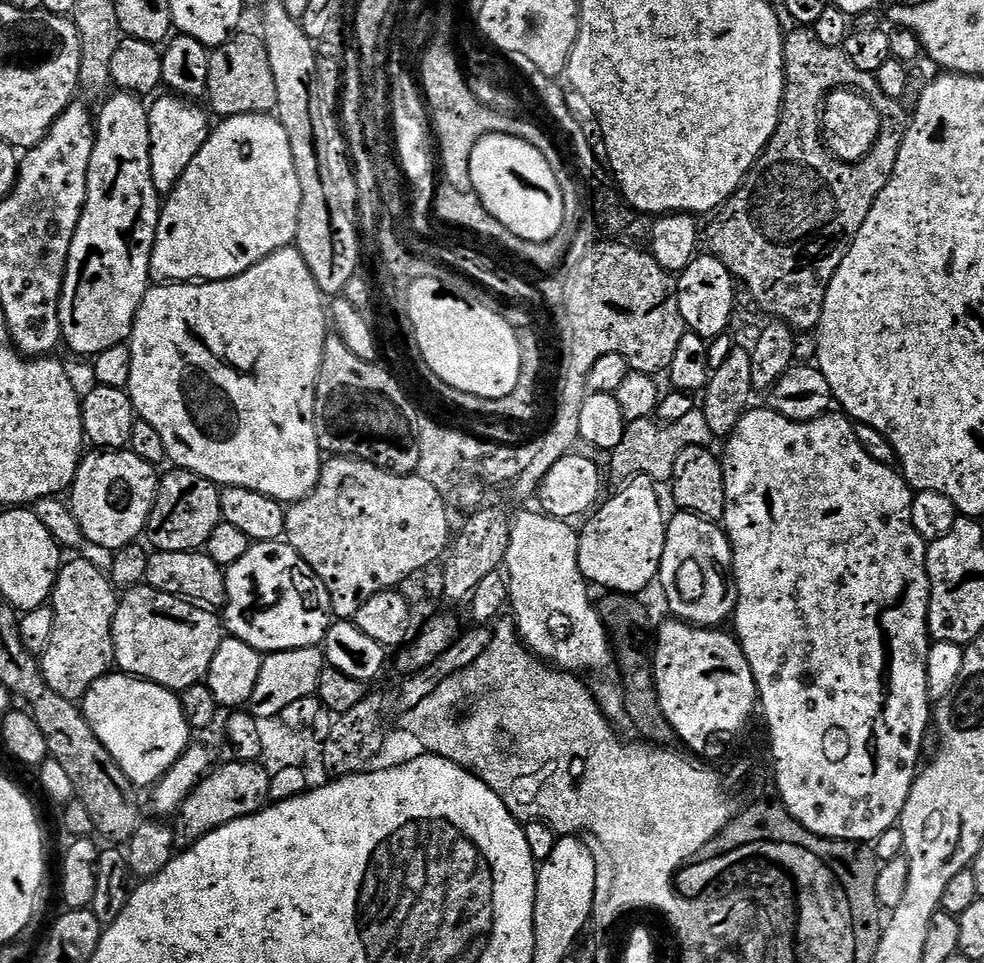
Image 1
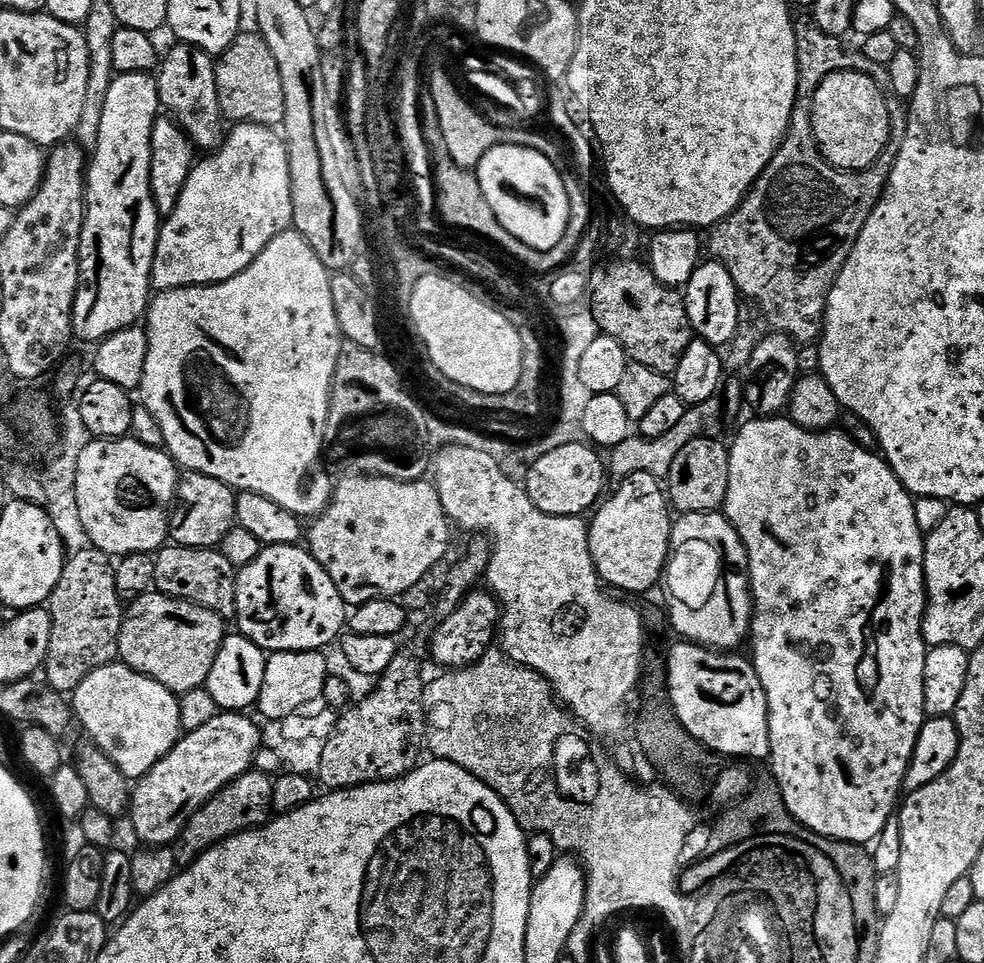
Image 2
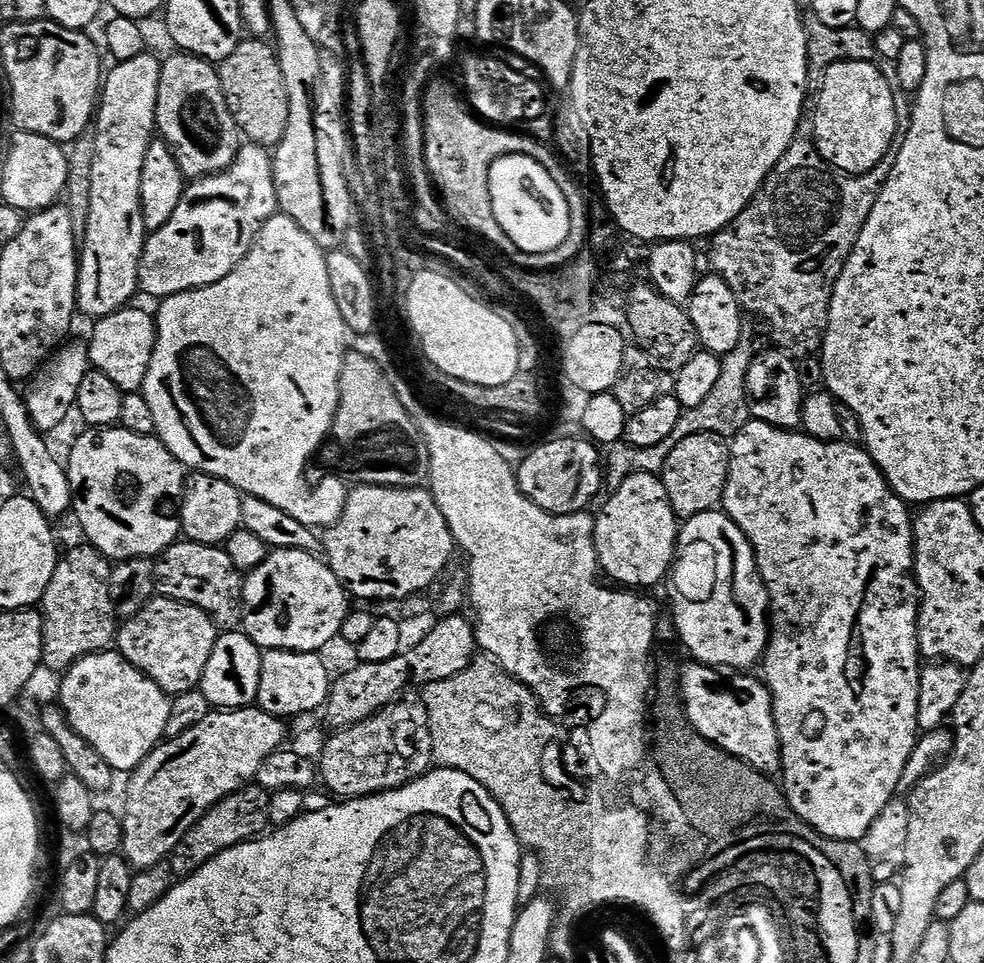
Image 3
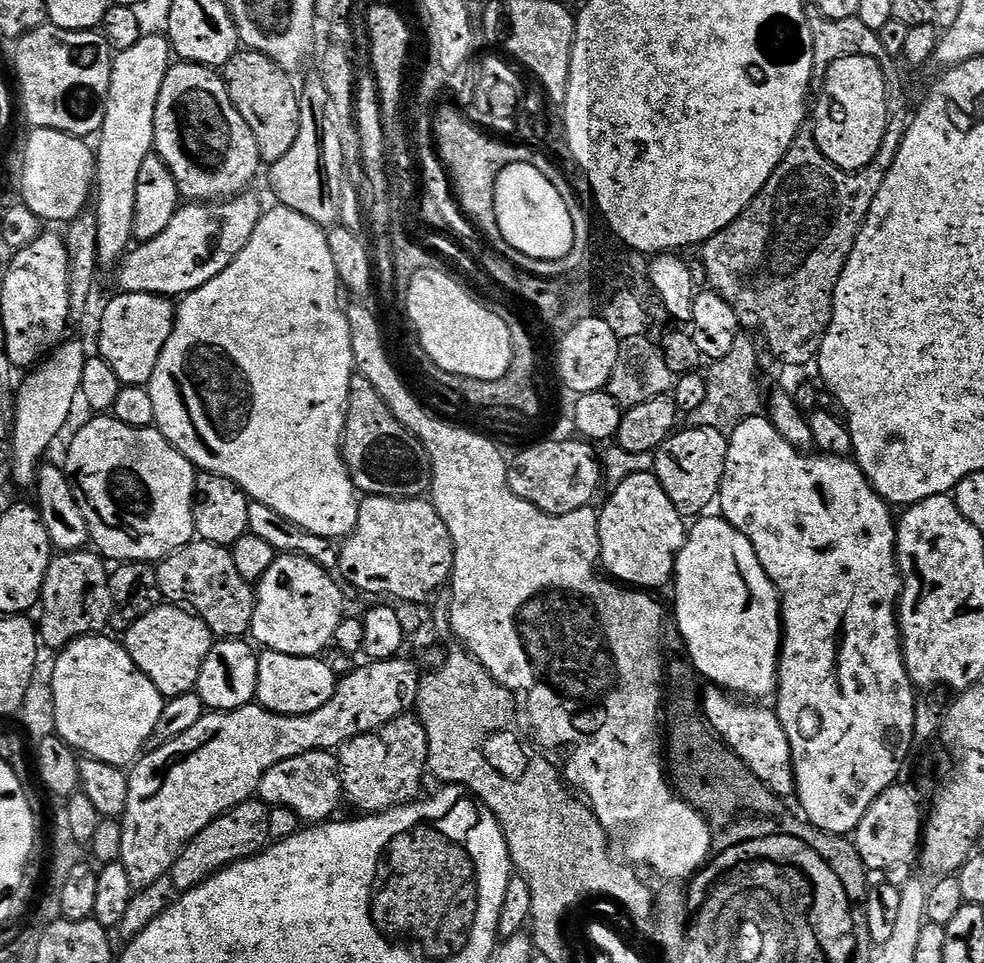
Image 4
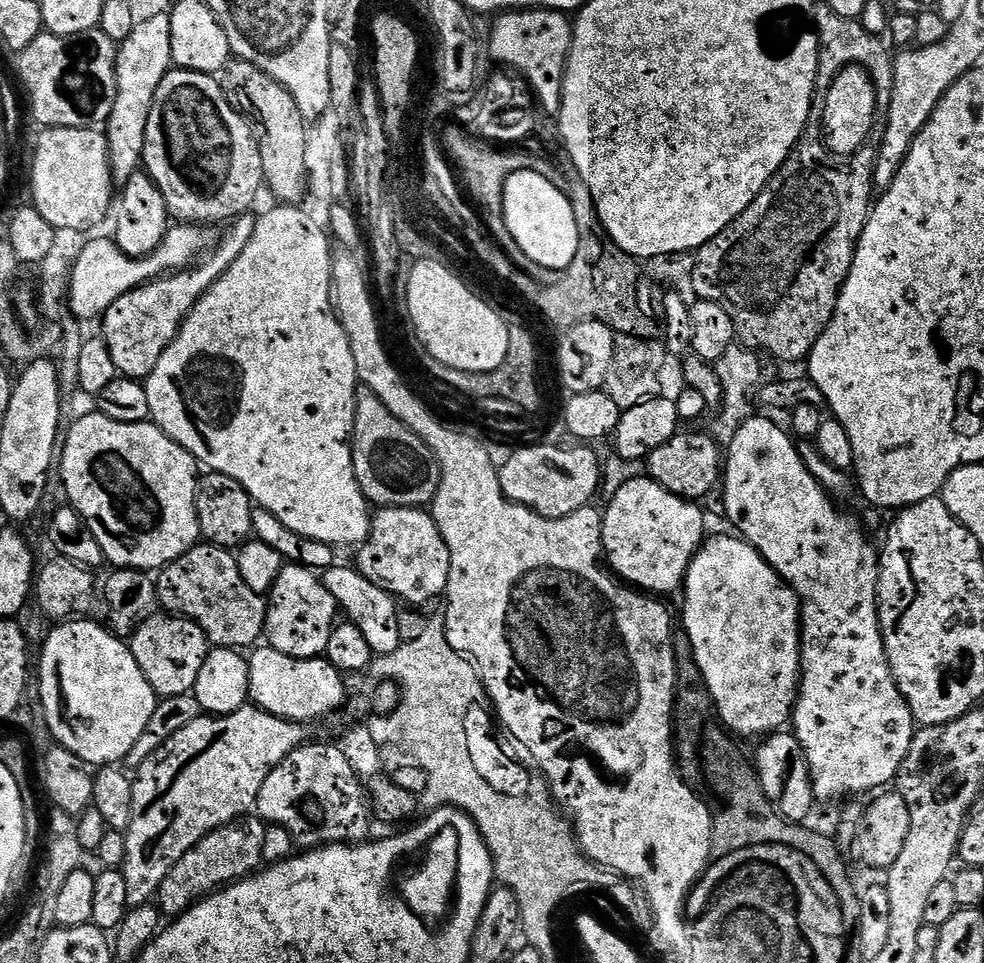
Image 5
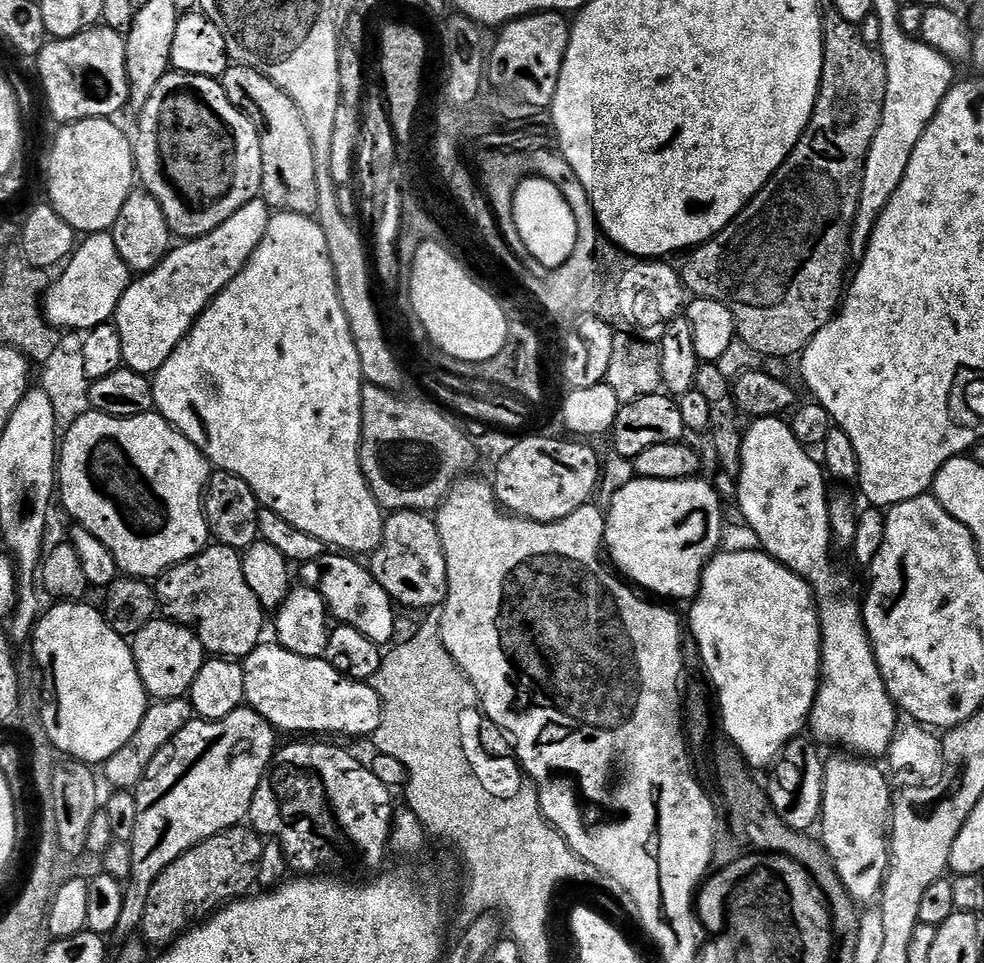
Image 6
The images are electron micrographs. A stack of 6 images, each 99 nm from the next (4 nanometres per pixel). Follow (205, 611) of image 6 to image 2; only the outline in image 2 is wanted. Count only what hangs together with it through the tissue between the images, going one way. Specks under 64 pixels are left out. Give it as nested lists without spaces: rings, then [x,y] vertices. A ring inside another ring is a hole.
[[[169,543],[155,553],[154,562],[154,588],[163,596],[185,600],[191,604],[202,606],[206,610],[214,610],[214,614],[225,618],[235,617],[236,614],[236,574],[238,569],[230,566],[226,554],[222,554],[219,548],[191,548],[190,546],[178,546]]]

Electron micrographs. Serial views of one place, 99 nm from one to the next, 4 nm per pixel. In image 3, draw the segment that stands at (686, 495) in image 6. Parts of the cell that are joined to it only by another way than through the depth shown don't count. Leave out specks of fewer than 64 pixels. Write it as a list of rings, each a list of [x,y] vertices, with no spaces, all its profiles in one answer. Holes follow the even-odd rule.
[[[651,472],[634,474],[607,497],[596,521],[596,559],[612,581],[632,590],[652,588],[669,575],[676,559],[678,518],[670,506],[663,479]],[[620,583],[620,584],[619,584]]]

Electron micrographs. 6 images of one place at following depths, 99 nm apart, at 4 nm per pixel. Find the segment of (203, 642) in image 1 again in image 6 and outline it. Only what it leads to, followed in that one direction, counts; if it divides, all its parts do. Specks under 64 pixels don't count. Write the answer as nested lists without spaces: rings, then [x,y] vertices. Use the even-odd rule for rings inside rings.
[[[157,618],[152,620],[138,634],[131,637],[134,662],[142,678],[142,686],[153,701],[173,700],[179,696],[187,697],[192,691],[194,678],[202,670],[206,653],[202,642],[188,628],[176,624],[173,620]]]

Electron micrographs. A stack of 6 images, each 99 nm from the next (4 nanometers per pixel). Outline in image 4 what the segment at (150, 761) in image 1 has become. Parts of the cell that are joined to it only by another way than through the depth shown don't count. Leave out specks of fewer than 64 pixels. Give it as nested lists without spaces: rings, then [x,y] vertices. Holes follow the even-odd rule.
[[[108,634],[83,636],[59,649],[53,678],[54,718],[56,719],[55,735],[62,737],[77,753],[93,760],[101,760],[107,764],[113,764],[114,767],[124,770],[135,764],[141,753],[145,751],[150,734],[154,734],[154,726],[158,726],[158,718],[162,718],[162,710],[164,709],[166,698],[156,689],[154,682],[150,682],[150,678],[146,678],[146,674],[142,674],[142,670],[138,670],[138,666],[130,658],[128,651],[124,649],[123,643],[119,639],[111,640],[111,638],[116,639]]]

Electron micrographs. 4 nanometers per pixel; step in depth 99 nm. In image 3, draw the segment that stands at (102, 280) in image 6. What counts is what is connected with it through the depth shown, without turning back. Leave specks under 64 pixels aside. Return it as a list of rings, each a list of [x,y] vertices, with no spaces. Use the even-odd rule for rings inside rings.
[[[245,143],[224,172],[191,181],[170,222],[147,237],[140,259],[139,291],[163,298],[222,282],[246,258],[264,223],[277,212],[269,149]]]

